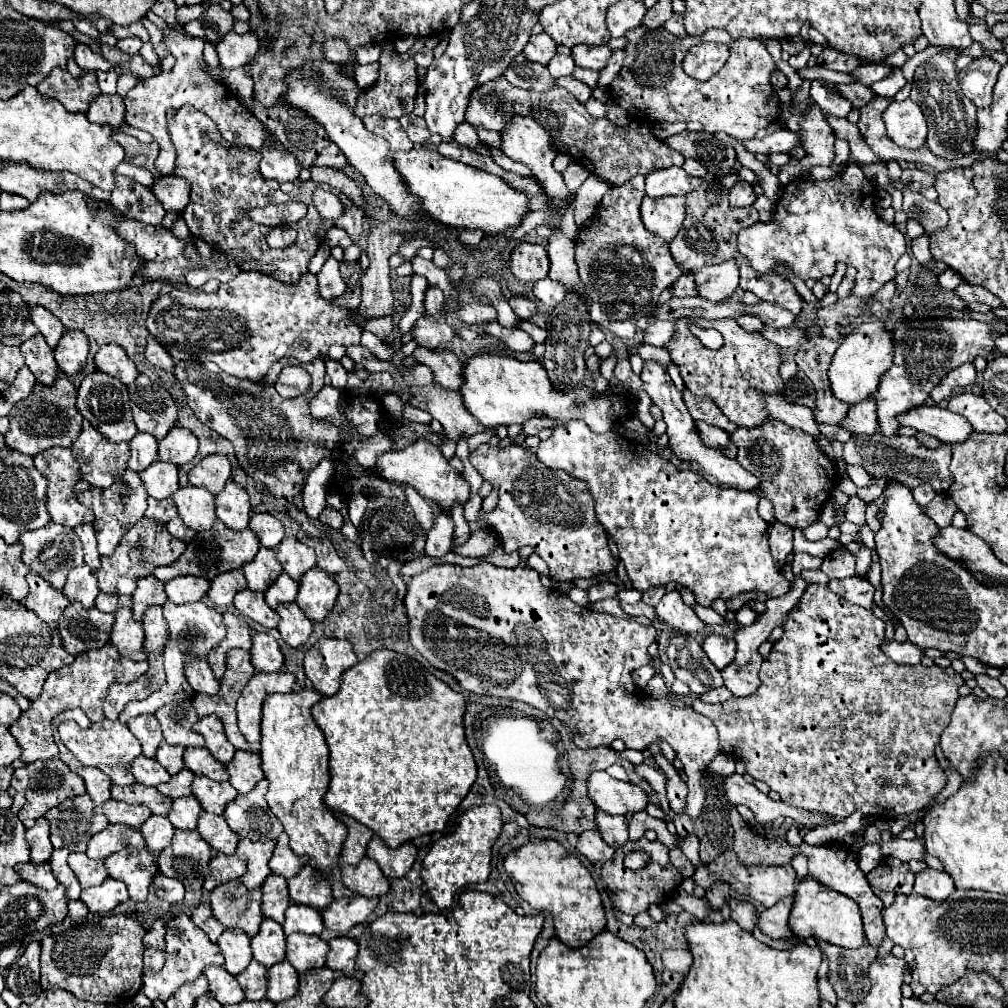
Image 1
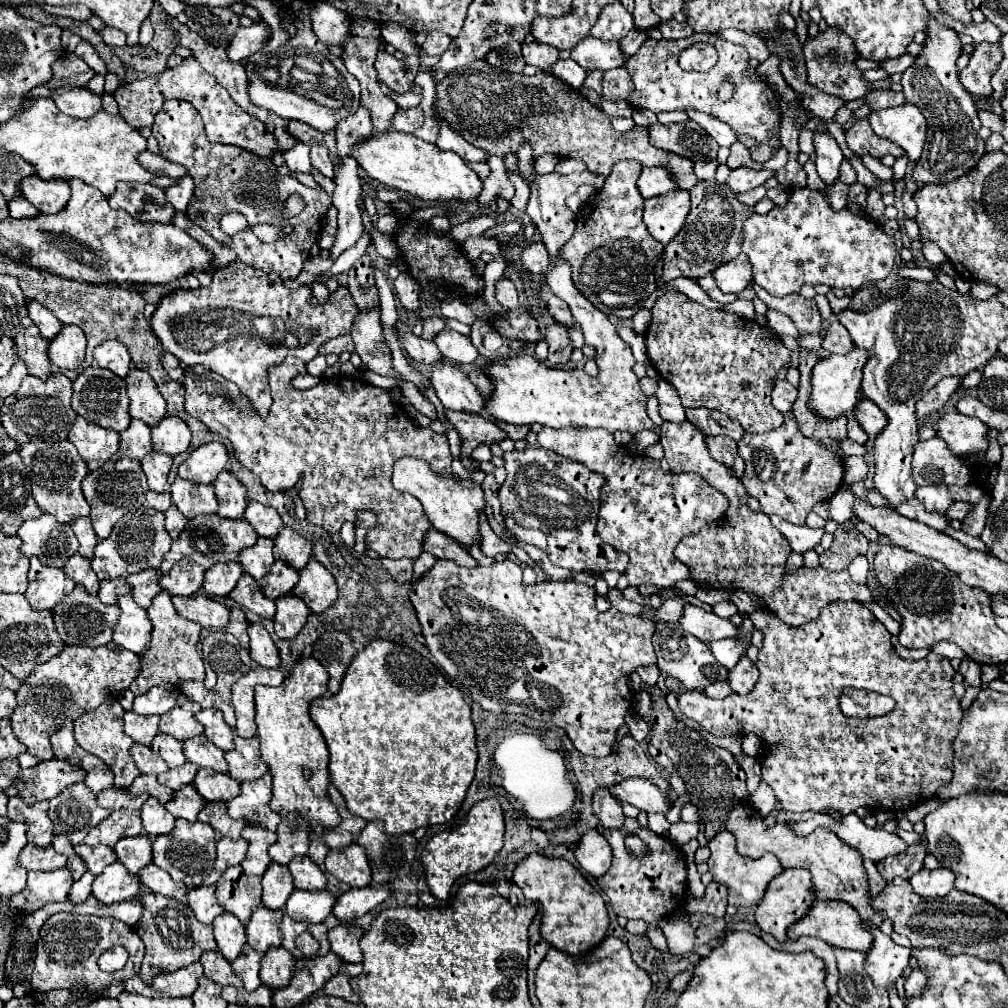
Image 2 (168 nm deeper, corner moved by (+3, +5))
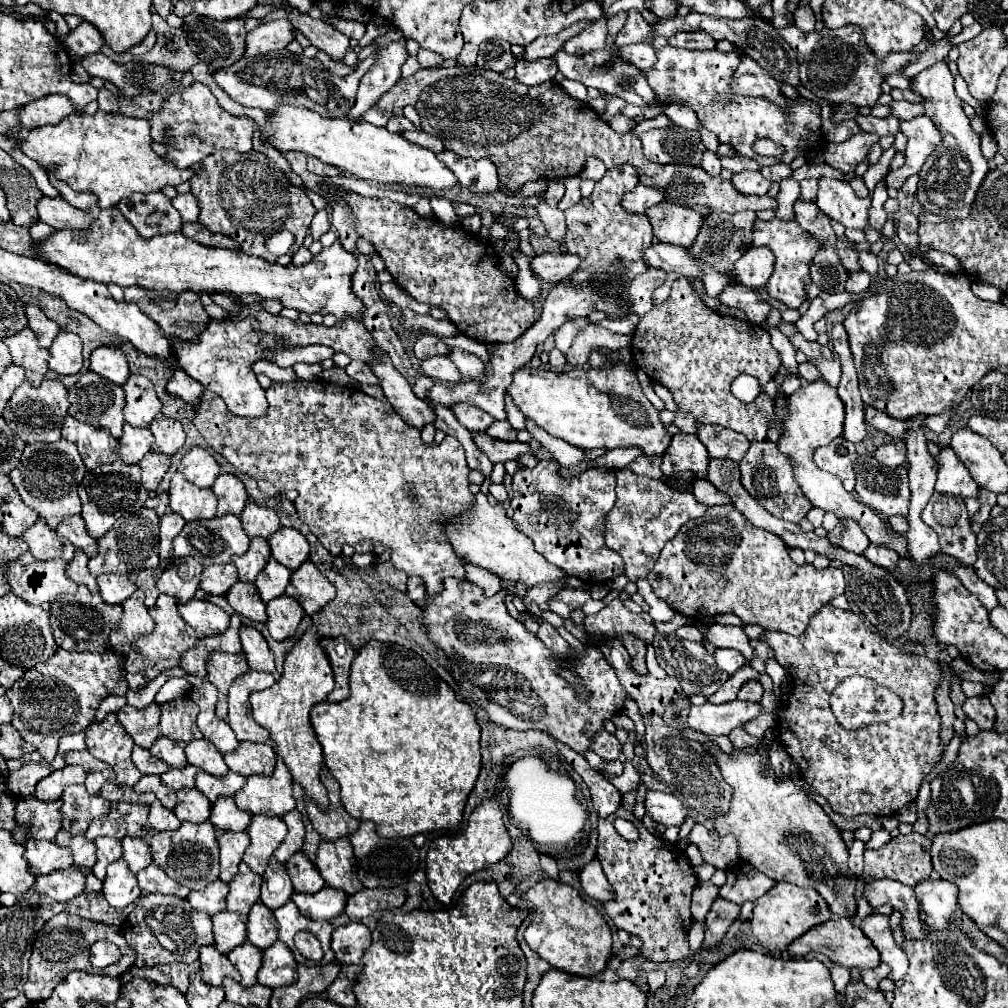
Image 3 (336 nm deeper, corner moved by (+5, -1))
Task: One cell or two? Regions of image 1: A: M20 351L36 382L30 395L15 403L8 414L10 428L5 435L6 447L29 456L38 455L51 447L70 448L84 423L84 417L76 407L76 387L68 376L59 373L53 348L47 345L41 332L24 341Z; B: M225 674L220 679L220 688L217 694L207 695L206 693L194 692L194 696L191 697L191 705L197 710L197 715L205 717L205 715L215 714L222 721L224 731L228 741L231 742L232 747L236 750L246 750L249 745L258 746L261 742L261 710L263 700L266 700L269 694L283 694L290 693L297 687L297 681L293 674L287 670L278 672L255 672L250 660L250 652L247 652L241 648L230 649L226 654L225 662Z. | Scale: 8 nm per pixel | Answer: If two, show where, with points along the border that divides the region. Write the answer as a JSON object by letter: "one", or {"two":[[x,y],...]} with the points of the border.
{"A":{"two":[[59,373],[54,381],[48,385],[36,382]]},"B":{"two":[[256,672],[244,685],[235,702],[237,726],[248,745]]}}

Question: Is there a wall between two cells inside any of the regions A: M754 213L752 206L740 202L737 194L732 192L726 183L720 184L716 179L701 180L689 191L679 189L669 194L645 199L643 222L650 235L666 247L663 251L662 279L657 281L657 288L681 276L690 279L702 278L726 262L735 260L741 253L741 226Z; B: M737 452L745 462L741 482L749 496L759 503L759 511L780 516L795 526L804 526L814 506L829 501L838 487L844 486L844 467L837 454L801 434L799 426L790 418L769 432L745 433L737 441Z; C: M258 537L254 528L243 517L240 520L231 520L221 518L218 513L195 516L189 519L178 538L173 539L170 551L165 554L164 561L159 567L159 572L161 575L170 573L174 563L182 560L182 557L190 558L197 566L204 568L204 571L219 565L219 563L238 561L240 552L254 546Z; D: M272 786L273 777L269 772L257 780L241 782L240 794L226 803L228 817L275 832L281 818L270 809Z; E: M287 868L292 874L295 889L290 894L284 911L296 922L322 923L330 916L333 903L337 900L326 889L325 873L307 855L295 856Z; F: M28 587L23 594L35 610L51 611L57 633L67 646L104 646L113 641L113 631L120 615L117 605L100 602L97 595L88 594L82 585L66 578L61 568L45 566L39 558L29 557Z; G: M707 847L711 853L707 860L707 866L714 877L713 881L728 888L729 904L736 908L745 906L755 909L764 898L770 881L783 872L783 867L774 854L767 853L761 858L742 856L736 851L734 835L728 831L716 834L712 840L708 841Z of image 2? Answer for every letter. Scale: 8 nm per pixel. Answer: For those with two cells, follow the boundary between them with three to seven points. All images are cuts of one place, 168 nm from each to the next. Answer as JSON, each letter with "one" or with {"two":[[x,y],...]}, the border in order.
{"A":{"two":[[689,191],[690,205],[683,225],[664,244]]},"B":"one","C":"one","D":"one","E":{"two":[[295,889],[308,891],[325,889]]},"F":{"two":[[77,585],[63,598],[50,610]]},"G":"one"}

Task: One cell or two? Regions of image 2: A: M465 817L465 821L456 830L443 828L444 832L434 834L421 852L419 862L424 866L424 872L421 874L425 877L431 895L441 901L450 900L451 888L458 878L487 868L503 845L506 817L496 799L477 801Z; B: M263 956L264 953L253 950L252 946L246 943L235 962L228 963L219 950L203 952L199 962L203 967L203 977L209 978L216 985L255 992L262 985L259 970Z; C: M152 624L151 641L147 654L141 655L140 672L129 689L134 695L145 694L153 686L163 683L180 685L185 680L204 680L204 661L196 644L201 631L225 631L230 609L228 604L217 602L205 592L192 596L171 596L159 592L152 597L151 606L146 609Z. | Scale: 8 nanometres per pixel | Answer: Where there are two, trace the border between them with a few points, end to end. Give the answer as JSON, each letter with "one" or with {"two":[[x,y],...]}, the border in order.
{"A":"one","B":{"two":[[231,963],[231,971],[242,983],[243,988]]},"C":{"two":[[171,596],[170,601],[175,611],[180,616],[194,621],[203,628]]}}

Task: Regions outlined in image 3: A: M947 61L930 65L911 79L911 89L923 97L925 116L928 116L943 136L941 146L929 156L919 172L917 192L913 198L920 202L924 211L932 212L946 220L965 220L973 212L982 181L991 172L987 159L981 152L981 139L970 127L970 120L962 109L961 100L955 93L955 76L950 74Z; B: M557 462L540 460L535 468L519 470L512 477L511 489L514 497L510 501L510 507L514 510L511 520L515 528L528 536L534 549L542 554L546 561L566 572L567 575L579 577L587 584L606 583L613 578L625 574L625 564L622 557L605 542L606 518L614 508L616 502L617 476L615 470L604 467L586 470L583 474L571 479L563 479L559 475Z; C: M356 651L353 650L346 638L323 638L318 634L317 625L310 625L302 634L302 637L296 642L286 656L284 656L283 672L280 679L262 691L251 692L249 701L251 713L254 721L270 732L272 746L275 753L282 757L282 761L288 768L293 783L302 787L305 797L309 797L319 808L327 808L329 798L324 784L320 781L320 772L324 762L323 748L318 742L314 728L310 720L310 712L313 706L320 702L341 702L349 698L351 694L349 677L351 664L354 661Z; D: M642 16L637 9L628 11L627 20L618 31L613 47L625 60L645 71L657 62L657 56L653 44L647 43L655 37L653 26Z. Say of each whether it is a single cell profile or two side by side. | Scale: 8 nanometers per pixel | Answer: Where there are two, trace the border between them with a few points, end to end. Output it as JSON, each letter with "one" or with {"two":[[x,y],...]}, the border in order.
{"A":"one","B":"one","C":{"two":[[322,639],[321,644],[334,676],[334,686],[327,695],[327,700]]},"D":{"two":[[646,41],[630,43],[614,47]]}}

